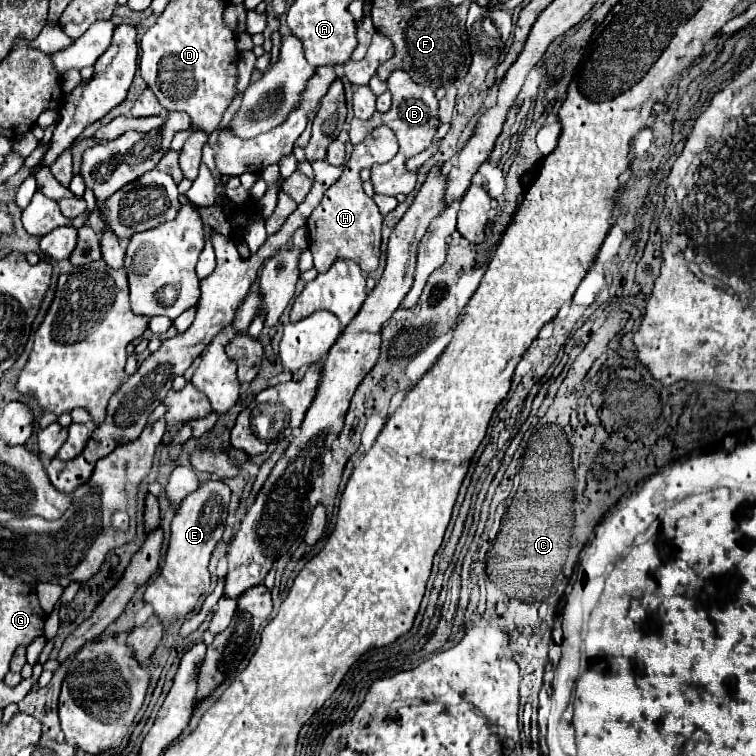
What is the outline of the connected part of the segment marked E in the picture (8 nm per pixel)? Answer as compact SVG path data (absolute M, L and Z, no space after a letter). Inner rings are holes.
M218 479L204 481L198 487L198 491L190 493L180 503L178 513L172 519L172 535L164 567L144 591L144 603L154 607L154 615L160 621L186 617L188 613L194 611L194 605L200 599L200 595L208 591L210 587L208 561L212 549L222 537L224 523L228 517L228 503L230 503L230 487Z

